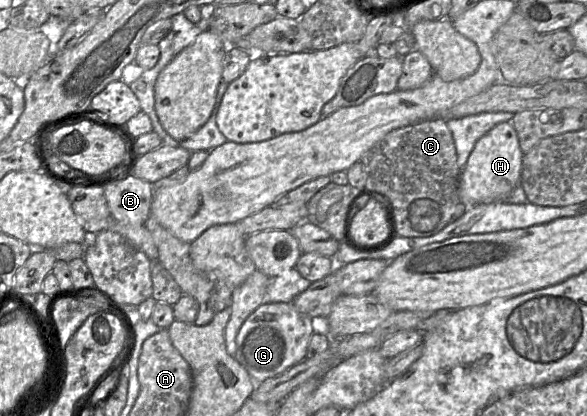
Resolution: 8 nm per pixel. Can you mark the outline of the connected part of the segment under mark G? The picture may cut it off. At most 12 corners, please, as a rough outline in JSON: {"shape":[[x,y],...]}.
{"shape":[[262,303],[234,358],[255,383],[306,358],[323,321]]}

